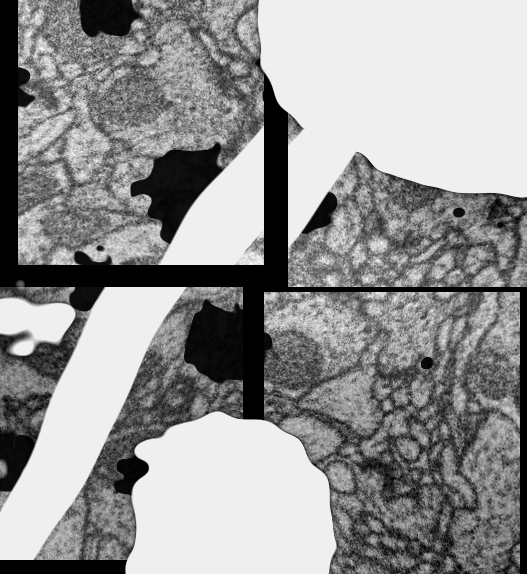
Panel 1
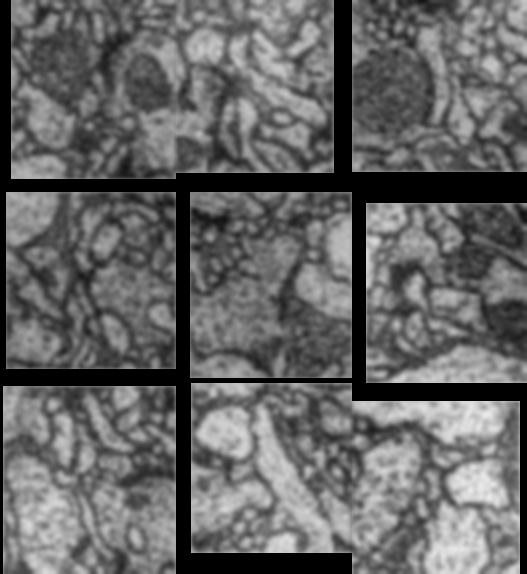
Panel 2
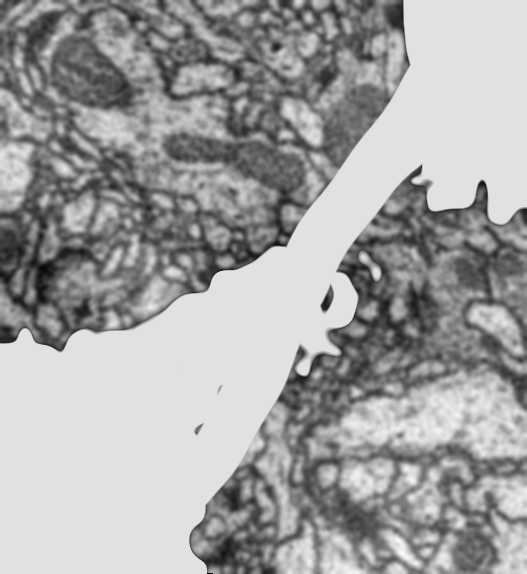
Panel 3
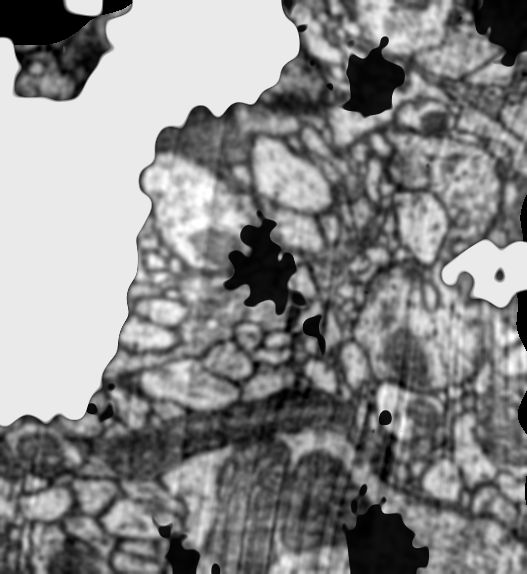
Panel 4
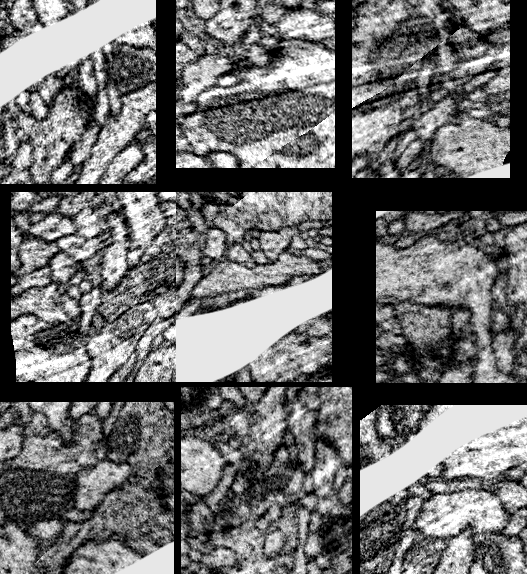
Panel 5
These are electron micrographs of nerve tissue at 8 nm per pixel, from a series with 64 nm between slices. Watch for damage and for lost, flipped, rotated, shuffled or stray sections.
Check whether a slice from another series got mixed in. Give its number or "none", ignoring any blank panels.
4

